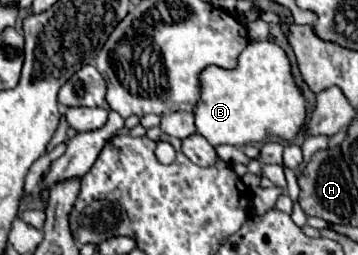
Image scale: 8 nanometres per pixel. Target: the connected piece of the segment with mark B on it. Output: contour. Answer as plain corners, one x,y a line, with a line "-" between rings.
266,39
248,43
248,47
240,53
234,69
208,65
200,73
200,99
194,107
194,117
196,117
196,133
200,133
214,147
222,143
228,145
260,143
268,135
278,135
282,139
292,141
306,119
306,101
298,91
298,87
294,85
286,53
278,45

